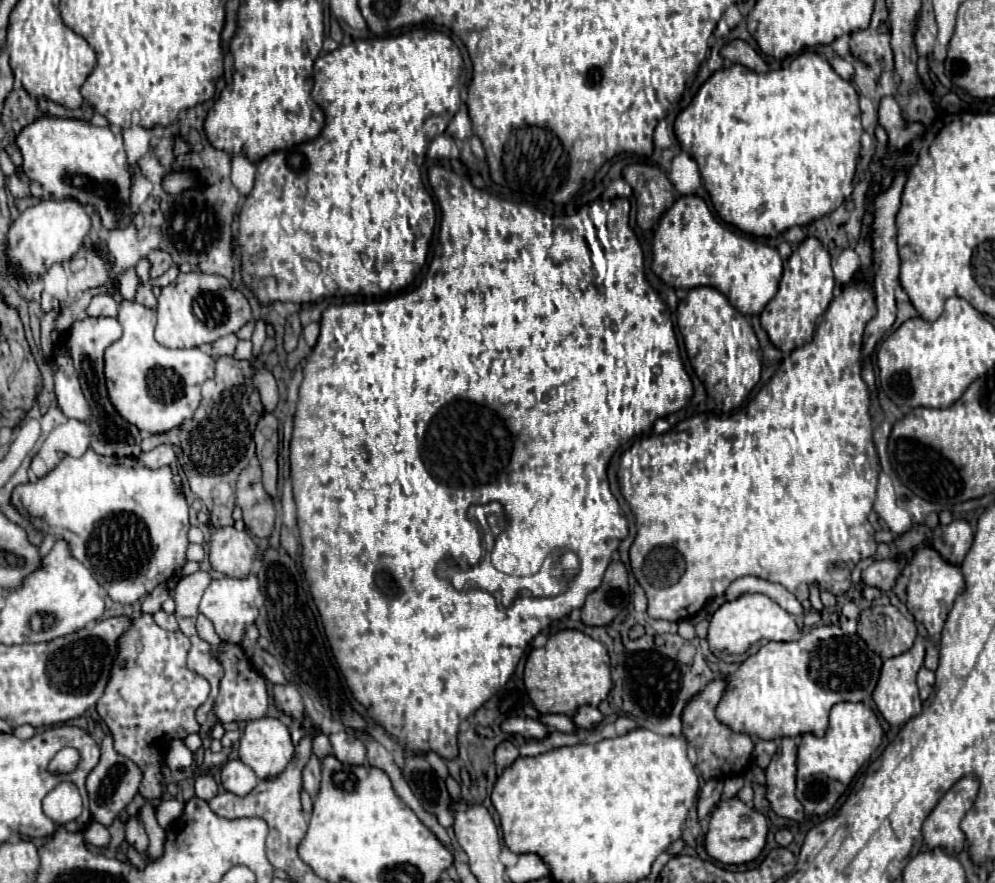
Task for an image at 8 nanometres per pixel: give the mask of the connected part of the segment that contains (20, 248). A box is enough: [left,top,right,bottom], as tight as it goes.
[6,200,90,280]

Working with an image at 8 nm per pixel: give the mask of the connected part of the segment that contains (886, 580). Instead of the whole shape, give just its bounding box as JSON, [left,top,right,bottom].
[862,558,900,592]

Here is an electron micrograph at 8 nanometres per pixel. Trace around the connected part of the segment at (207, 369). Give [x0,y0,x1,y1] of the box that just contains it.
[104,300,214,434]

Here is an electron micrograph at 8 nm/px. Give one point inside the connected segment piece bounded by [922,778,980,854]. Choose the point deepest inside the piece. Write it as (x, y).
(942, 828)

